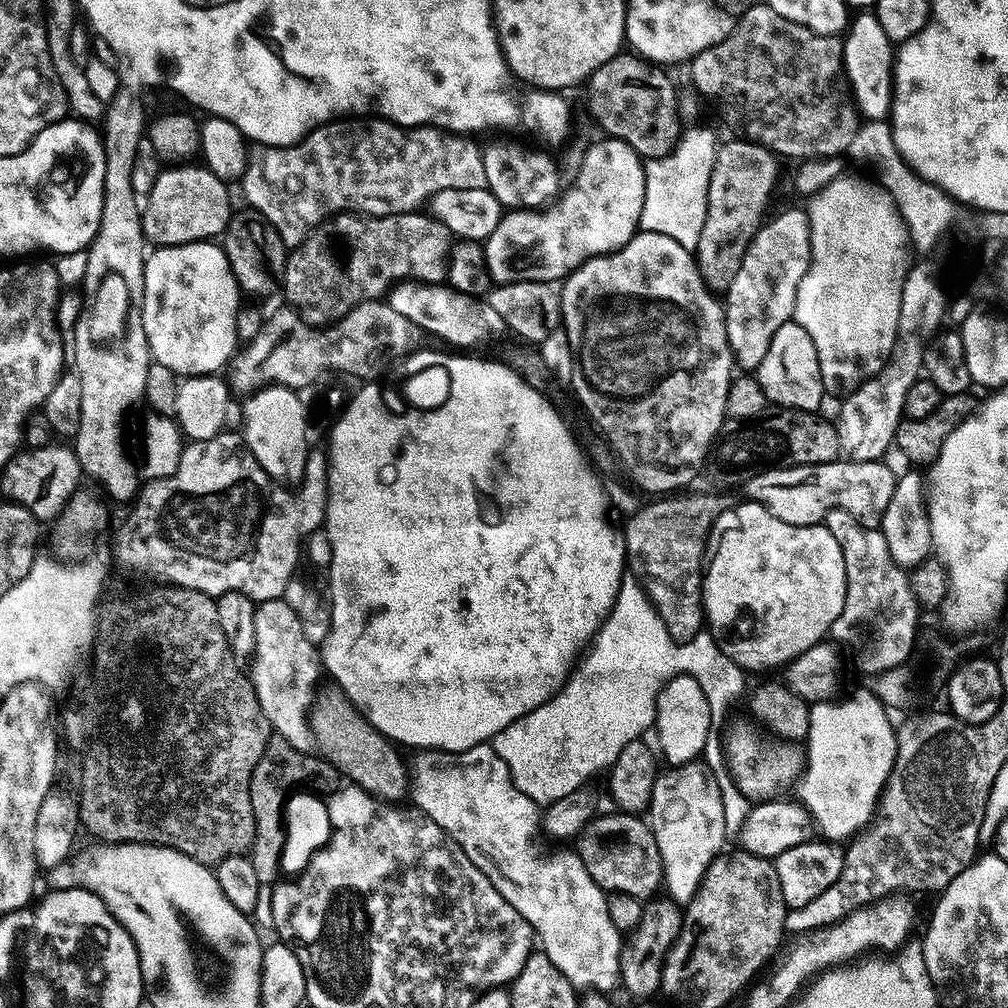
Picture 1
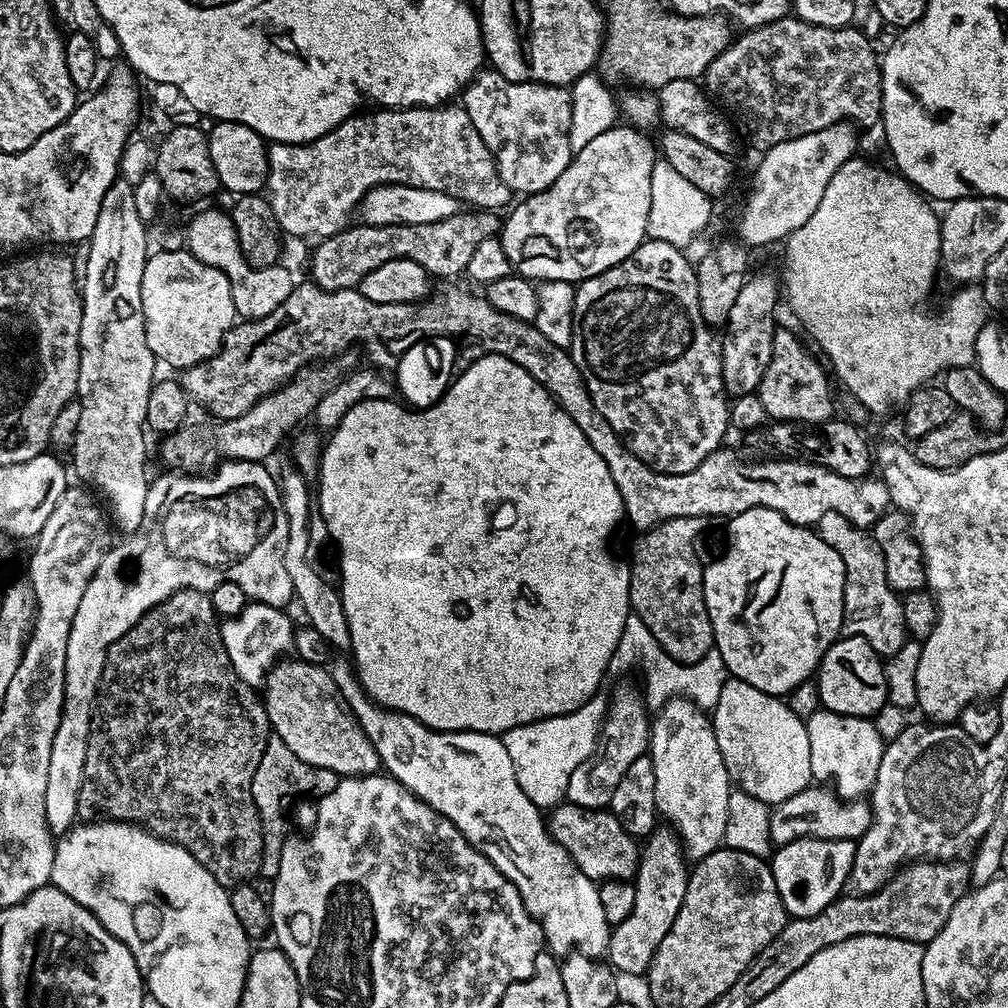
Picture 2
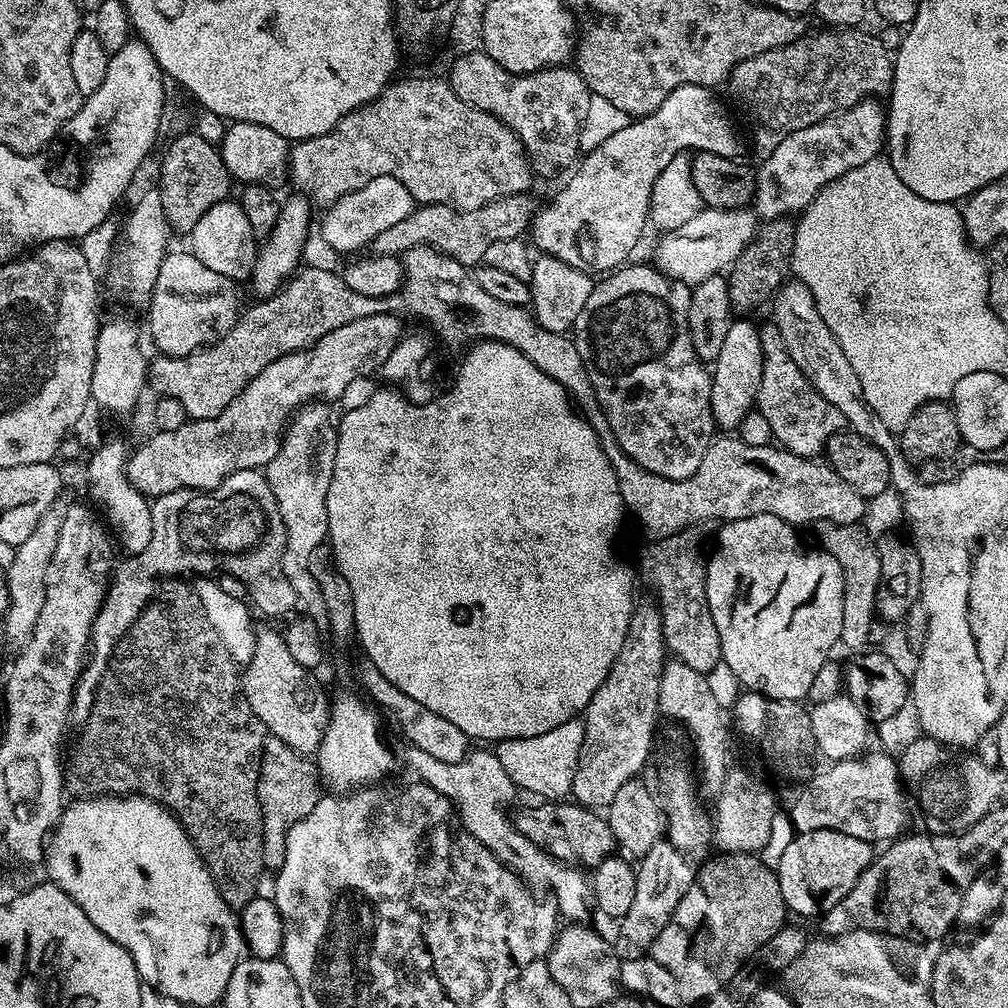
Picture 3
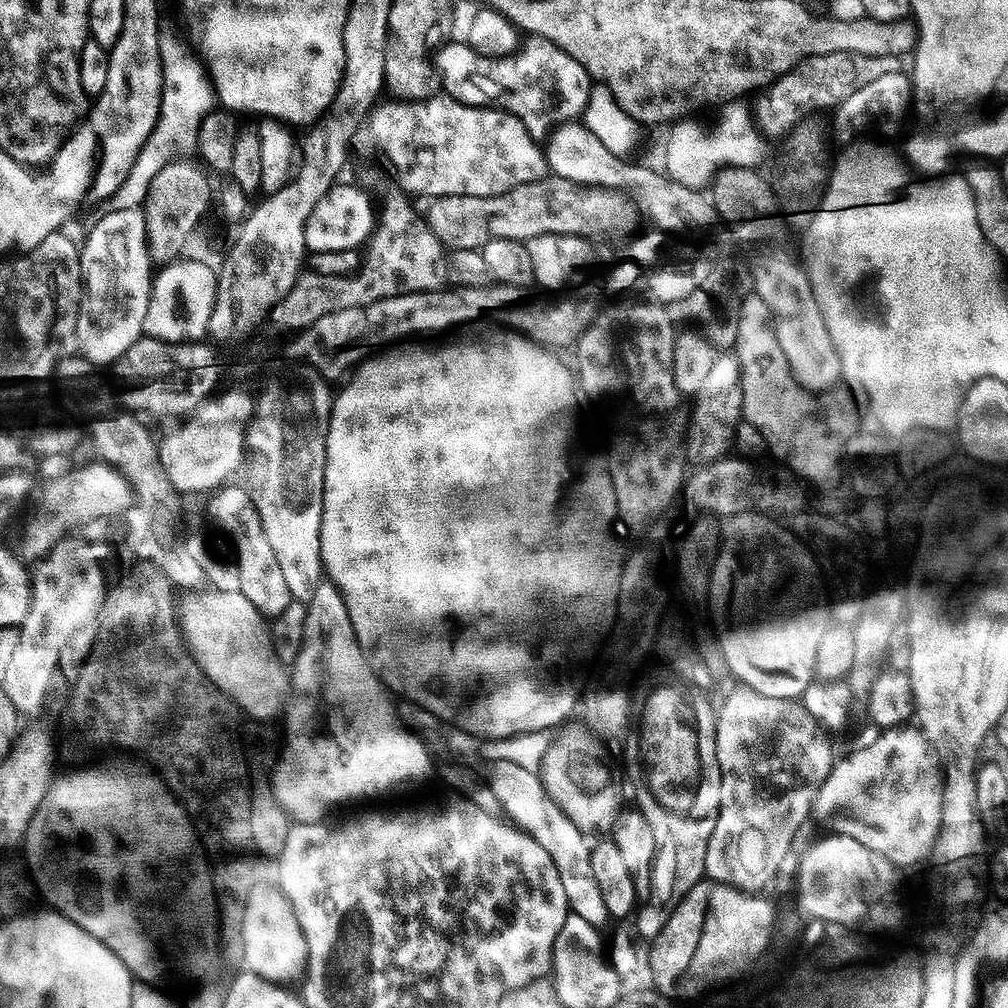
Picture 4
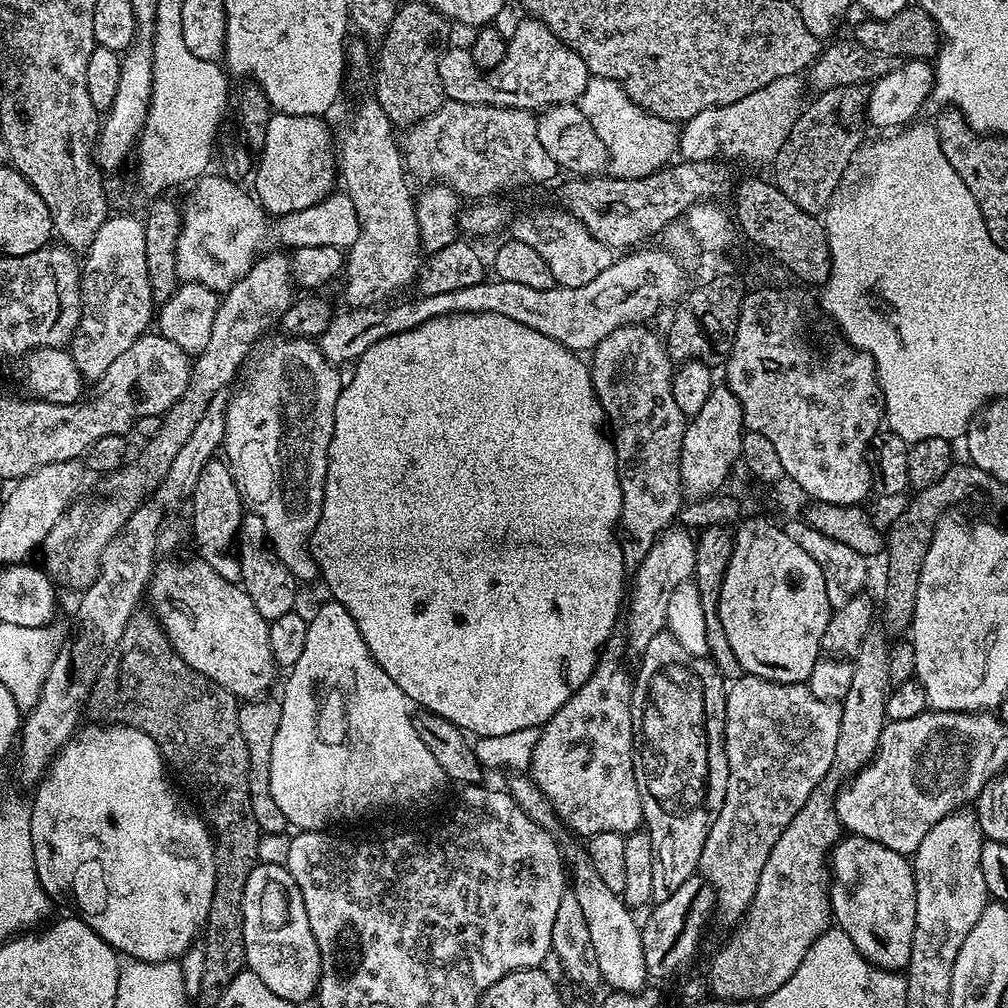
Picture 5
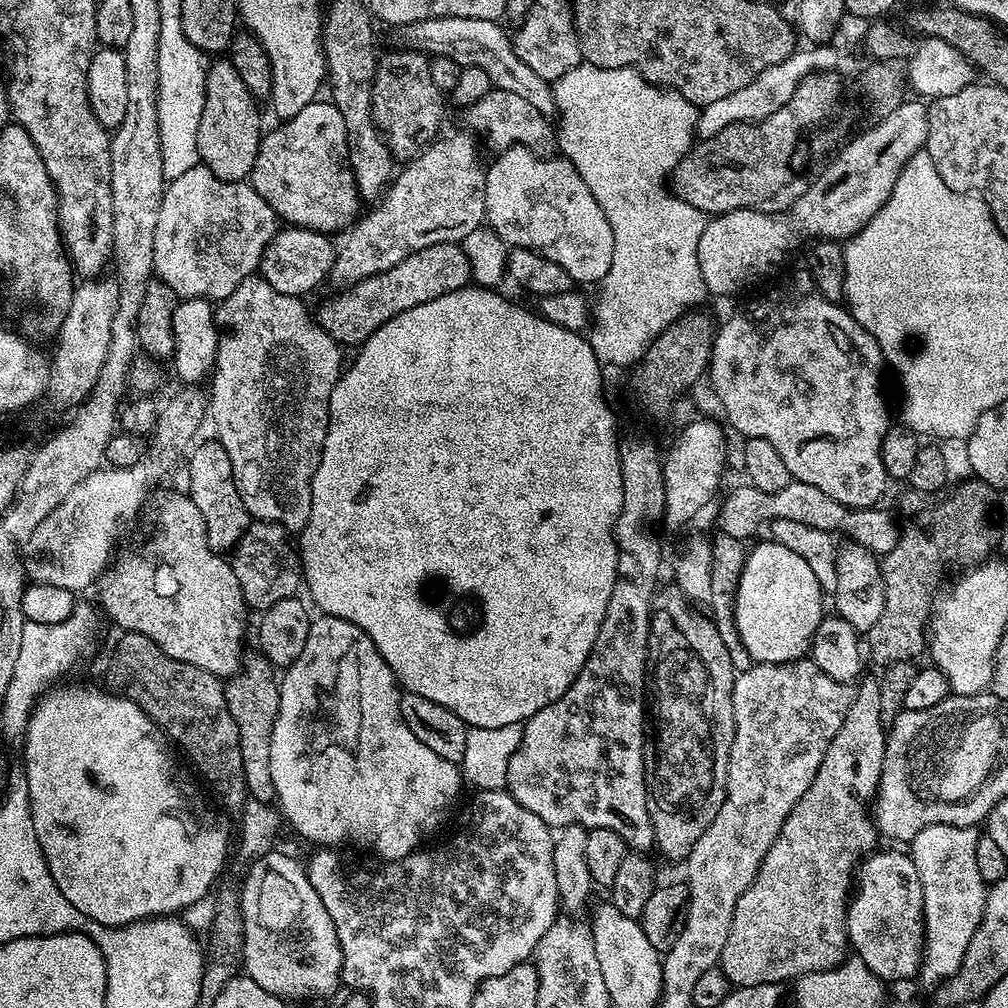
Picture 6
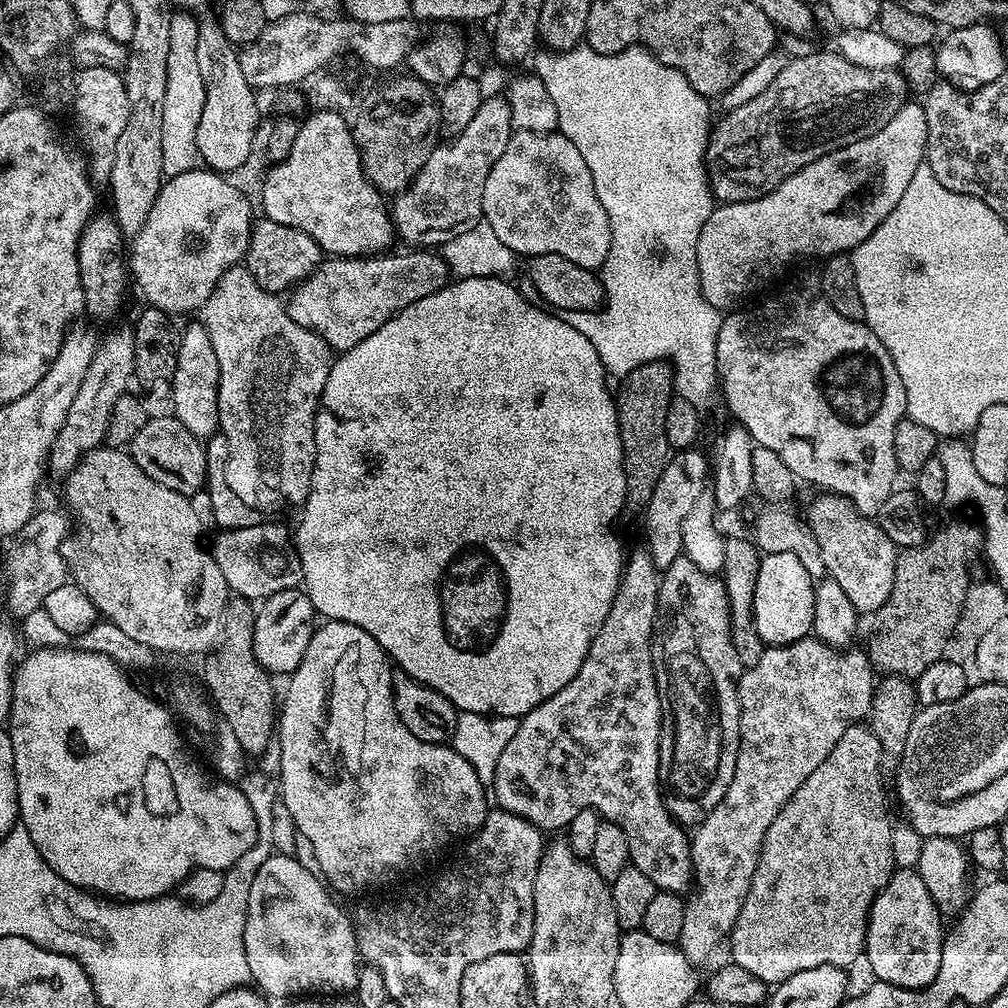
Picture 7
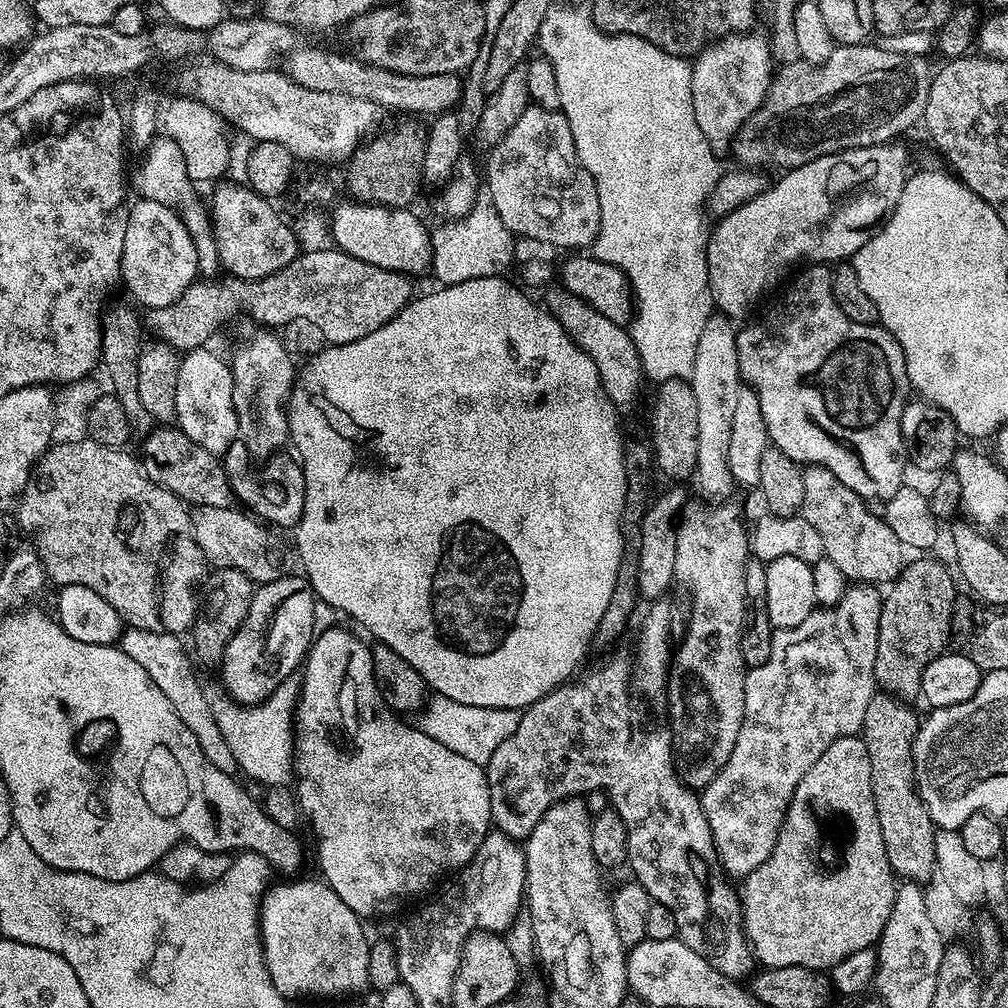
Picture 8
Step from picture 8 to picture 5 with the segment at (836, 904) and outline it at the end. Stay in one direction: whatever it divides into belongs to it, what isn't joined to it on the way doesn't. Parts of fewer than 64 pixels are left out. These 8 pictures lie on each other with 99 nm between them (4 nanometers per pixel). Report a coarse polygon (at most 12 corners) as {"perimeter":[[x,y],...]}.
{"perimeter":[[890,640],[851,661],[830,770],[774,842],[706,971],[759,1002],[830,927],[836,793],[886,723]]}

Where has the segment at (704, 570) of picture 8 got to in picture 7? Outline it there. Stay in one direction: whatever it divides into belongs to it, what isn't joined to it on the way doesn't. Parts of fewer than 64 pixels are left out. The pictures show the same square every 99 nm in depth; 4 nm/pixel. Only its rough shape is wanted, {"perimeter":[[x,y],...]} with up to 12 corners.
{"perimeter":[[663,569],[660,787],[681,826],[722,802],[740,674],[719,575]]}

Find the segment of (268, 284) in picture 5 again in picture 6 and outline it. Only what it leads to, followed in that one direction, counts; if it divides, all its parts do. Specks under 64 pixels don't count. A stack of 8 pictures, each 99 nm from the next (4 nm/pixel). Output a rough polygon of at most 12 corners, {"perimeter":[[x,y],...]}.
{"perimeter":[[200,386],[159,405],[143,455],[101,466],[34,526],[29,581],[80,594],[120,523],[175,470],[210,408]]}

